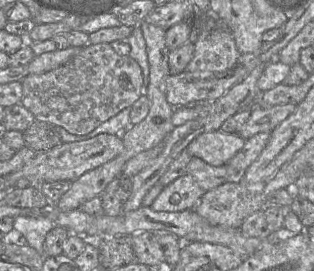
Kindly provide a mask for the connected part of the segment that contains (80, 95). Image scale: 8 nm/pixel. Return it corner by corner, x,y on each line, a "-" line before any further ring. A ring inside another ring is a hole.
111,44
81,46
82,50
61,66
42,74
29,74
22,81
21,104
36,120
60,126
71,134
86,135
101,123
139,99
143,73
129,56
117,54

